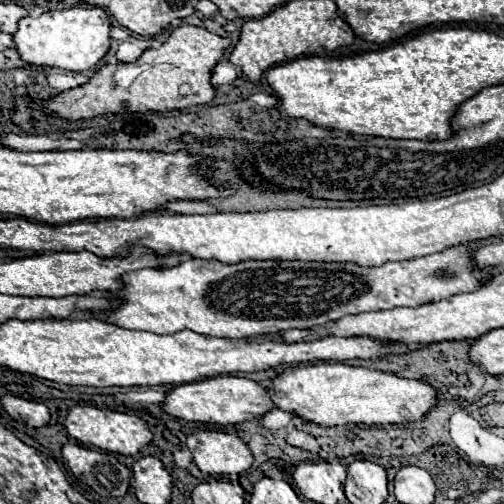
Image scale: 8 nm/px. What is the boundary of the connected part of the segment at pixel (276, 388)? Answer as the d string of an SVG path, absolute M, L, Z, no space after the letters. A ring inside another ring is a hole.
M323 362L291 368L273 380L271 396L277 408L301 414L303 420L321 426L339 424L403 424L425 416L439 398L437 388L417 378L401 378L391 372Z

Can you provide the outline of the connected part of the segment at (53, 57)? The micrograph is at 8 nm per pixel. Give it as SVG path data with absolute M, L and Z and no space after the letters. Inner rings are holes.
M99 6L89 8L69 8L69 10L53 10L43 12L37 18L25 16L19 20L19 28L13 34L15 48L23 62L37 66L57 66L63 70L91 70L99 64L99 60L109 50L109 16Z

